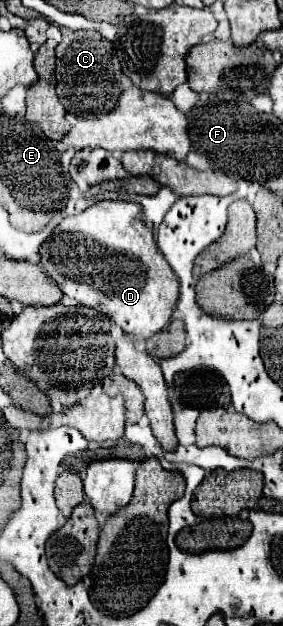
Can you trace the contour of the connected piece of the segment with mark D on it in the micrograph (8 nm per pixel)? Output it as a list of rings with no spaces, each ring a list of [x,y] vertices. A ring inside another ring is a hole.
[[[101,200],[101,202],[93,204],[91,208],[87,208],[85,212],[77,214],[77,216],[69,216],[69,218],[65,218],[65,220],[53,230],[53,234],[49,236],[49,240],[41,246],[41,264],[43,264],[45,272],[47,272],[47,274],[59,284],[59,288],[63,290],[65,296],[77,300],[77,302],[83,304],[83,306],[95,308],[97,312],[105,314],[105,316],[111,318],[111,320],[113,320],[113,322],[115,322],[125,334],[133,334],[135,338],[139,338],[139,340],[145,342],[145,340],[149,340],[153,334],[165,330],[165,328],[169,326],[169,322],[171,322],[173,306],[177,304],[177,298],[179,298],[179,280],[177,280],[175,272],[171,270],[171,266],[167,264],[167,260],[163,258],[163,254],[159,252],[157,242],[153,240],[153,230],[149,230],[149,228],[145,226],[145,222],[143,222],[143,218],[141,218],[141,206],[139,206],[139,204],[133,204],[133,202],[121,202],[121,200]],[[85,280],[89,280],[89,282],[91,282],[91,280],[99,280],[101,286],[99,286],[99,284],[91,284],[91,286],[87,284],[87,286],[83,286]]]

